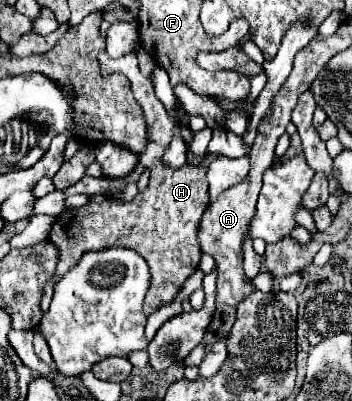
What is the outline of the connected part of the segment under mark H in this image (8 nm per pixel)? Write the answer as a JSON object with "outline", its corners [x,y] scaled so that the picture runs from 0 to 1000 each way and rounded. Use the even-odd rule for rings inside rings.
{"outline":[[[298,127],[287,137],[287,162],[293,182],[315,177],[344,177],[349,187],[366,192],[378,237],[389,257],[406,272],[412,302],[418,302],[418,327],[423,327],[423,357],[412,367],[412,382],[401,387],[401,406],[429,416],[429,446],[423,461],[406,481],[389,481],[389,491],[372,506],[332,506],[310,496],[304,486],[270,486],[264,501],[241,516],[219,521],[190,521],[179,526],[151,571],[139,596],[162,611],[168,621],[168,661],[151,691],[185,686],[196,671],[207,671],[230,631],[247,626],[281,626],[298,616],[366,616],[401,631],[401,641],[423,656],[429,671],[429,721],[412,741],[406,776],[423,786],[435,771],[446,771],[452,756],[480,756],[491,741],[509,731],[520,701],[560,671],[565,646],[571,646],[571,621],[560,601],[560,561],[582,531],[594,486],[588,486],[588,411],[582,401],[565,416],[520,411],[509,421],[474,421],[457,411],[457,377],[474,367],[474,357],[491,342],[491,312],[474,292],[469,262],[446,247],[435,227],[429,197],[406,192],[395,177],[389,137],[355,137],[332,152],[321,152]]]}

